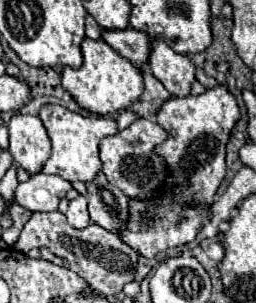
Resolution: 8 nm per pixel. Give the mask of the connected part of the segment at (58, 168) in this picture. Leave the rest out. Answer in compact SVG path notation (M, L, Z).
M53 104L43 106L39 112L39 118L43 120L43 126L47 128L47 134L53 142L53 152L51 152L51 158L47 160L43 172L61 176L63 180L69 180L69 182L93 180L95 174L101 170L99 142L105 136L117 134L117 122L113 118L103 118L103 116L99 116L99 118L81 116L81 114L67 110L65 106L53 106Z

